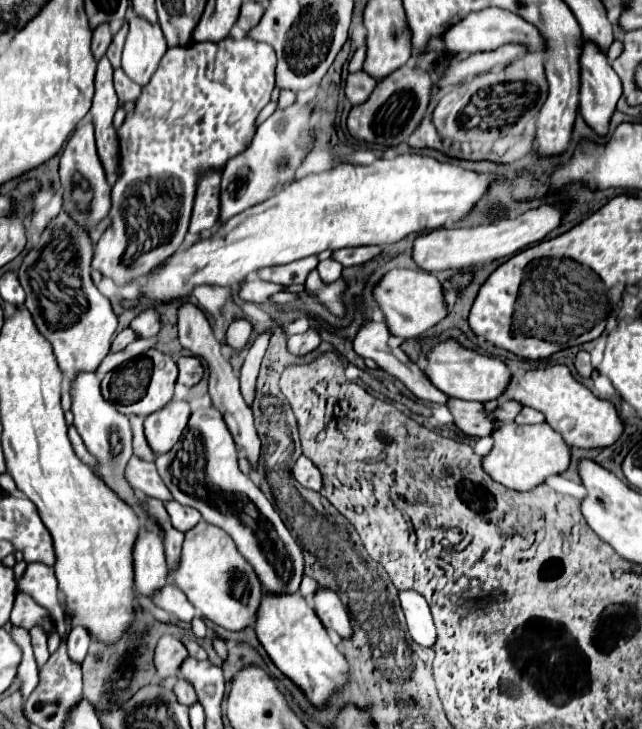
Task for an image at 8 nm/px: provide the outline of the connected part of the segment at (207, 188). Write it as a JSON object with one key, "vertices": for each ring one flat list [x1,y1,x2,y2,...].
{"vertices":[[206,173,196,191,194,211,190,219,190,233,198,235,204,229,212,229,220,219,220,173]]}

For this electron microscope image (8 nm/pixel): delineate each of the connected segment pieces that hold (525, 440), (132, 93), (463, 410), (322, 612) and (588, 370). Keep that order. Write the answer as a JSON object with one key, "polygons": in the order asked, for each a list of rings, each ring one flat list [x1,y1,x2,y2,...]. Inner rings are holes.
{"polygons":[[[504,423,498,427,494,433,494,447,488,457,484,457,484,469,486,473,516,491,528,491,534,489,536,485,542,485,546,477,560,475,570,467,570,447,566,441,556,433,548,423,540,425,516,425,516,423]],[[118,67,114,71,114,87,116,87,116,93,118,93,120,105,126,103,126,101,136,101,136,97,140,95,140,85,136,85,132,79,128,79,122,67]],[[450,399,448,403,454,423,458,429,462,429,466,435,484,437,490,435,494,429,494,419,486,415,484,405,476,401,462,401,462,399]],[[318,589,310,603,312,603,316,615,320,617,320,621,324,623,324,627,334,629,342,639,352,637,350,615,348,615,346,607,342,605,340,597,334,591,330,591,330,589]],[[580,351,576,355,576,361,574,361,574,367,576,371,582,375,582,377,590,377,592,375,592,365,590,365,590,353,586,351]]]}

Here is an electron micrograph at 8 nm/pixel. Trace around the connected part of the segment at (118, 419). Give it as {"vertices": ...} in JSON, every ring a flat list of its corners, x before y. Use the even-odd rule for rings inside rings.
{"vertices":[[80,373,76,377,76,381,72,383,72,387,70,387,70,395,72,395,74,425,76,425,78,433,80,433,80,437,84,439,86,449,98,461,98,465,94,467,94,473,114,493,120,493,120,499,124,499,136,511,136,497,146,497,146,495,140,493,138,489,132,489,132,485,128,485,128,481,124,481,124,469,126,469,126,463,132,457,132,431,130,431,128,417,120,415,116,411,116,407,102,397,100,379,94,373],[124,427,126,427,126,435,122,431]]}

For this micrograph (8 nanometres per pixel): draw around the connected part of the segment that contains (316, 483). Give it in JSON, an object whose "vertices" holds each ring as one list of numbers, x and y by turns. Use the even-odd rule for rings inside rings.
{"vertices":[[300,455,292,467,292,475,298,483,302,483,308,489,320,491,322,489,322,475,318,471,318,467,304,455]]}

